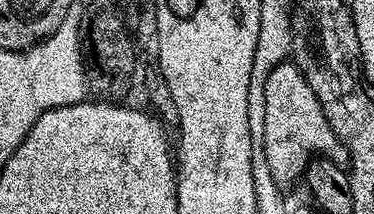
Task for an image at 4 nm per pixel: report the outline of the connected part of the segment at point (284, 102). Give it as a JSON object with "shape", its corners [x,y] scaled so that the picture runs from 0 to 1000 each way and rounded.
{"shape":[[[762,290],[722,327],[722,364],[711,364],[711,551],[706,556],[706,715],[722,794],[746,808],[749,706],[770,673],[770,636],[802,636],[802,673],[824,720],[853,720],[882,738],[898,766],[930,766],[925,682],[893,626],[840,421],[829,421],[829,383],[797,327],[797,308]]]}

